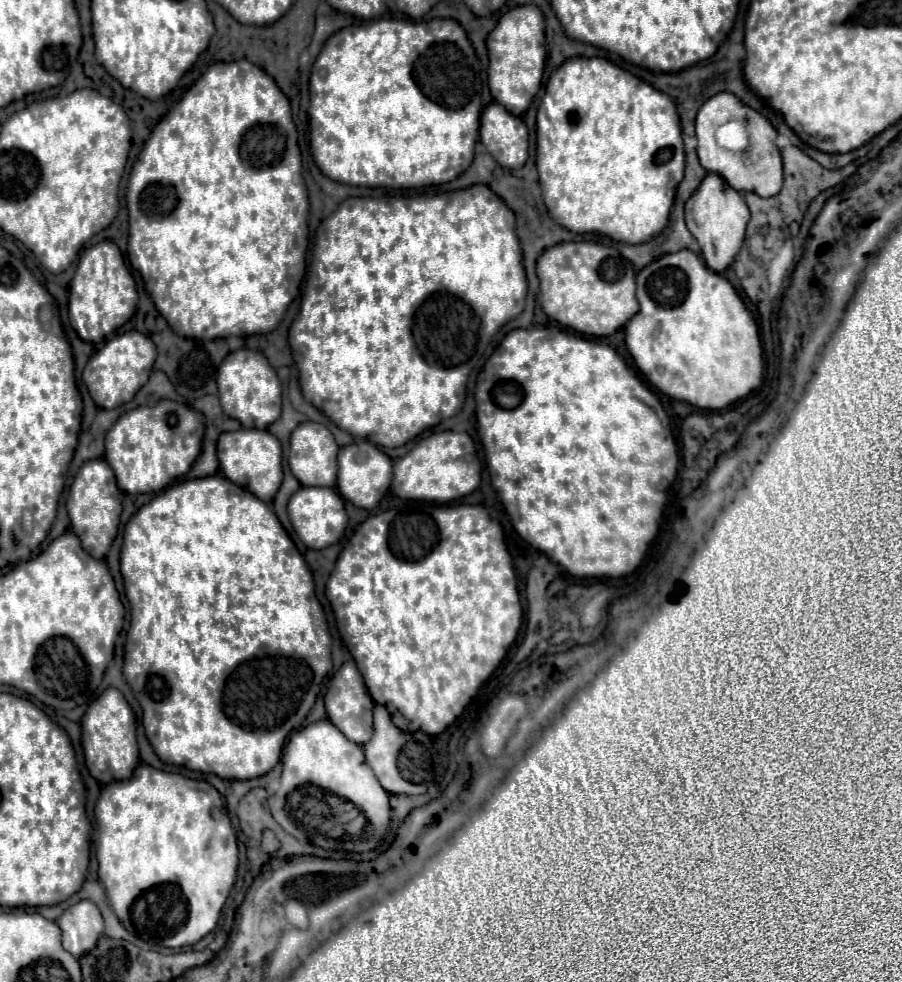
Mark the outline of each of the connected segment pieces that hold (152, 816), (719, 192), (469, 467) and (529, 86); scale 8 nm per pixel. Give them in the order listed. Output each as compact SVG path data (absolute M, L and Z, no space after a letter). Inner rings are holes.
M140 764L130 780L102 788L94 814L98 824L98 876L112 910L130 934L156 946L180 948L214 930L236 880L238 844L224 800L212 784ZM176 888L180 888L186 902L176 902Z
M706 174L704 182L696 194L686 202L686 224L692 236L698 240L702 258L714 272L724 272L738 256L744 242L746 224L750 220L750 210L744 202L744 196L724 184L718 174Z
M446 430L422 438L406 456L394 462L392 492L404 500L426 500L426 502L452 502L470 492L480 484L480 460L472 438L466 432Z
M518 6L506 12L494 32L488 36L488 86L496 102L500 102L508 112L520 116L530 106L532 98L539 92L546 60L546 38L544 38L544 18L538 6Z

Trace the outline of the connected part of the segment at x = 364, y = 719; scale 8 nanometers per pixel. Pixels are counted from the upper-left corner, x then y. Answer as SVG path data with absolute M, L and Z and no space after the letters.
M352 660L344 662L342 668L332 676L326 696L324 696L324 704L326 704L326 712L328 712L328 720L352 742L356 744L366 744L372 736L372 708L374 702L364 686L364 678L358 672L356 664Z

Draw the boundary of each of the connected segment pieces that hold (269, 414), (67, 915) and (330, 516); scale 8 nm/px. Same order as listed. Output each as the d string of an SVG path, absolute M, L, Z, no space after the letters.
M236 350L226 356L218 370L218 394L222 410L230 416L240 420L244 428L258 428L266 430L274 420L278 420L282 410L282 386L268 364L268 360L254 350Z
M80 900L78 904L64 910L64 914L56 920L62 930L62 946L72 956L80 958L92 950L104 932L102 914L98 906L90 900Z
M302 486L296 494L292 494L290 502L288 502L288 516L290 522L296 530L296 534L300 536L300 540L314 550L322 550L330 544L336 544L340 540L340 536L344 534L344 528L348 524L348 516L344 510L344 500L340 498L338 490L332 488L310 488L310 486Z

